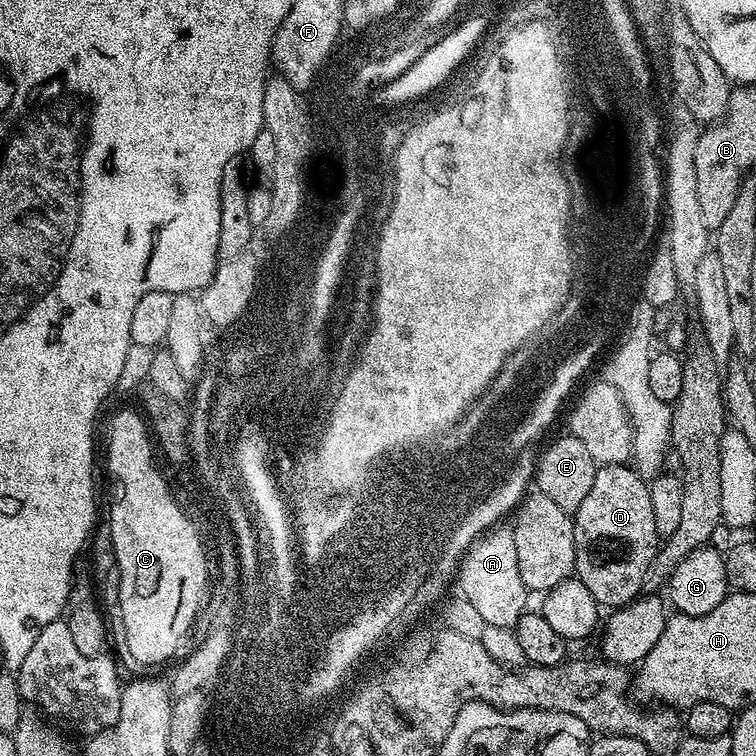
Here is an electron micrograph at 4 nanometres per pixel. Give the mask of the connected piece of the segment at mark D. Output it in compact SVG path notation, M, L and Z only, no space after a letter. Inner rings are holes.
M601 464L597 467L596 473L594 474L594 483L591 484L590 490L586 493L586 498L582 498L582 506L578 506L575 510L574 546L576 547L576 570L574 576L575 579L584 583L586 590L590 590L590 594L594 594L597 604L603 606L605 609L615 610L625 604L629 604L631 600L635 600L641 595L642 589L645 587L644 579L656 557L658 537L656 527L654 526L654 509L650 502L650 490L648 486L649 481L641 476L635 467L629 466L628 464Z

